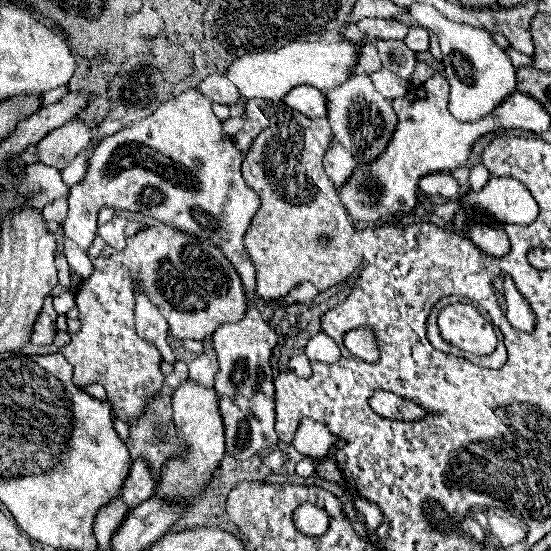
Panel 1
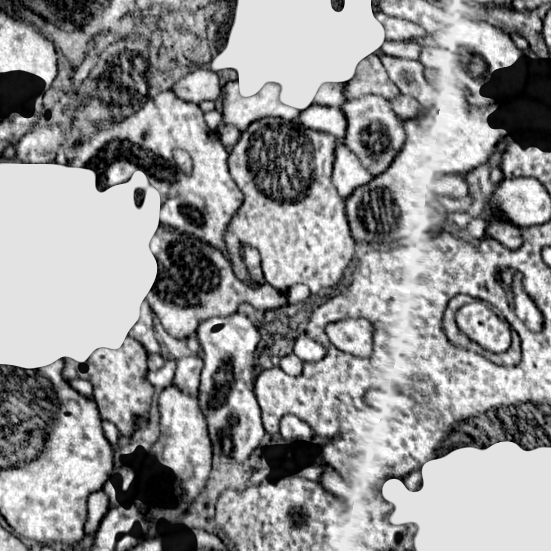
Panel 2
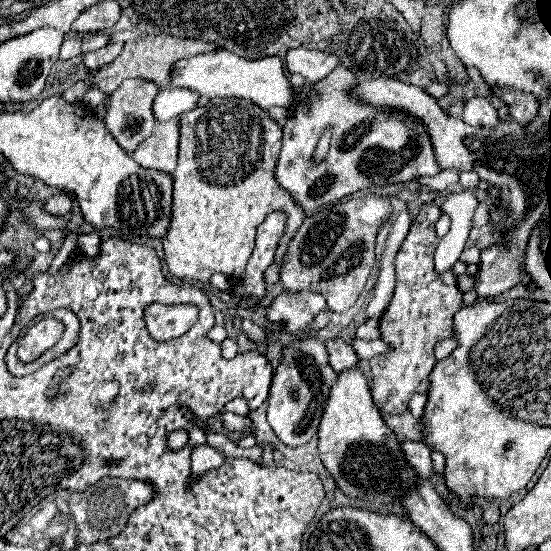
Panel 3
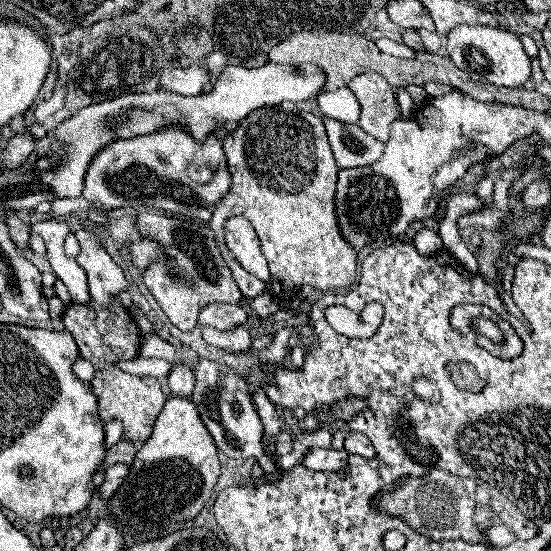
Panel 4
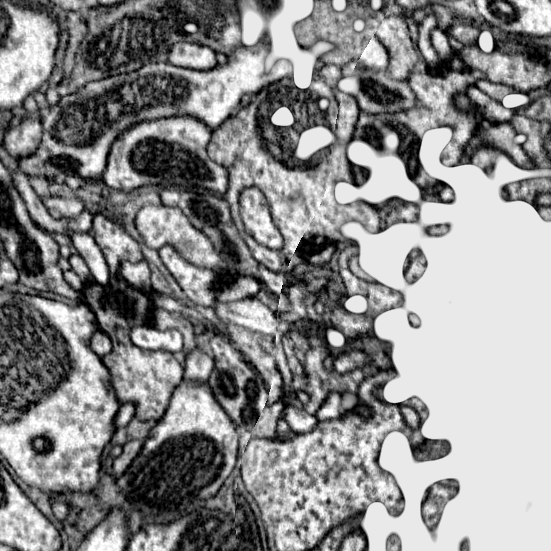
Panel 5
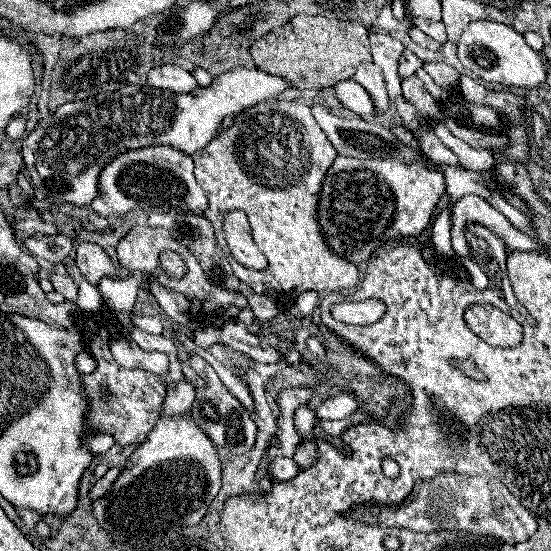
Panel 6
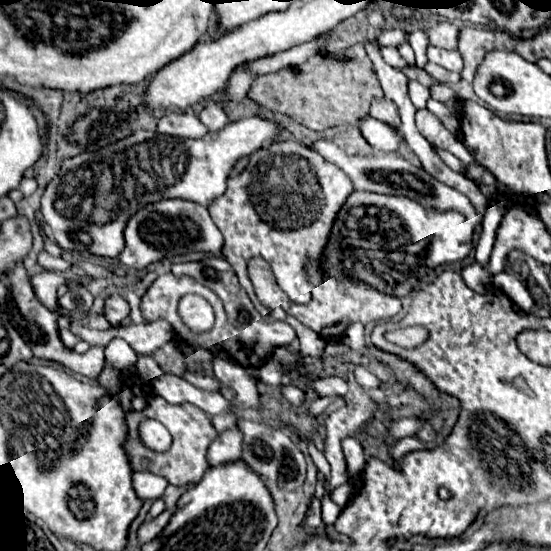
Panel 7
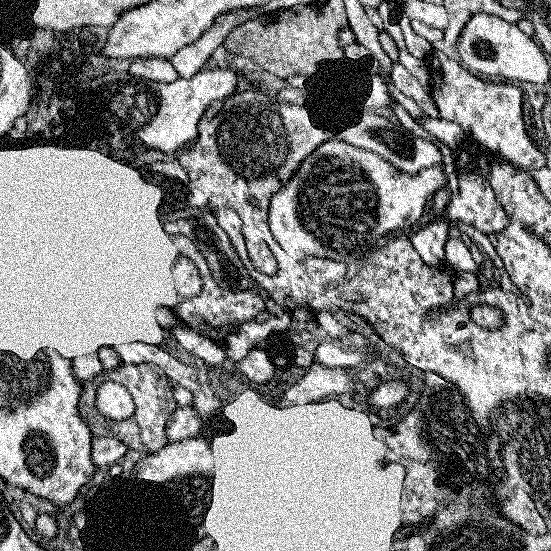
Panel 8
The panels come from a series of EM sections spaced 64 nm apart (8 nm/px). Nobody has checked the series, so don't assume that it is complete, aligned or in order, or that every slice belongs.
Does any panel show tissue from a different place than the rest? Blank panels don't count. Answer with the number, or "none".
none

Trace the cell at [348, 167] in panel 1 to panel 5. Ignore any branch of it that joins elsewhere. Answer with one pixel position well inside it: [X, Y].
[377, 93]

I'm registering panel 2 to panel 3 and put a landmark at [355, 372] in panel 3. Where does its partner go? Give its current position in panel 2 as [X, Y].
[171, 399]

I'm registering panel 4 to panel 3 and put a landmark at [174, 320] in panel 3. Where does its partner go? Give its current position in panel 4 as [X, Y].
[350, 324]

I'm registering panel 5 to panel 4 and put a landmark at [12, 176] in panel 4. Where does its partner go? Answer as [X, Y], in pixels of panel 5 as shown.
[28, 152]

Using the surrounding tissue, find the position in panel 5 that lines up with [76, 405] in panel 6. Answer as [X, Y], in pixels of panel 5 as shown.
[92, 381]

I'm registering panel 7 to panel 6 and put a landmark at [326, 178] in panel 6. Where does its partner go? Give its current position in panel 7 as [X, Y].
[344, 217]

